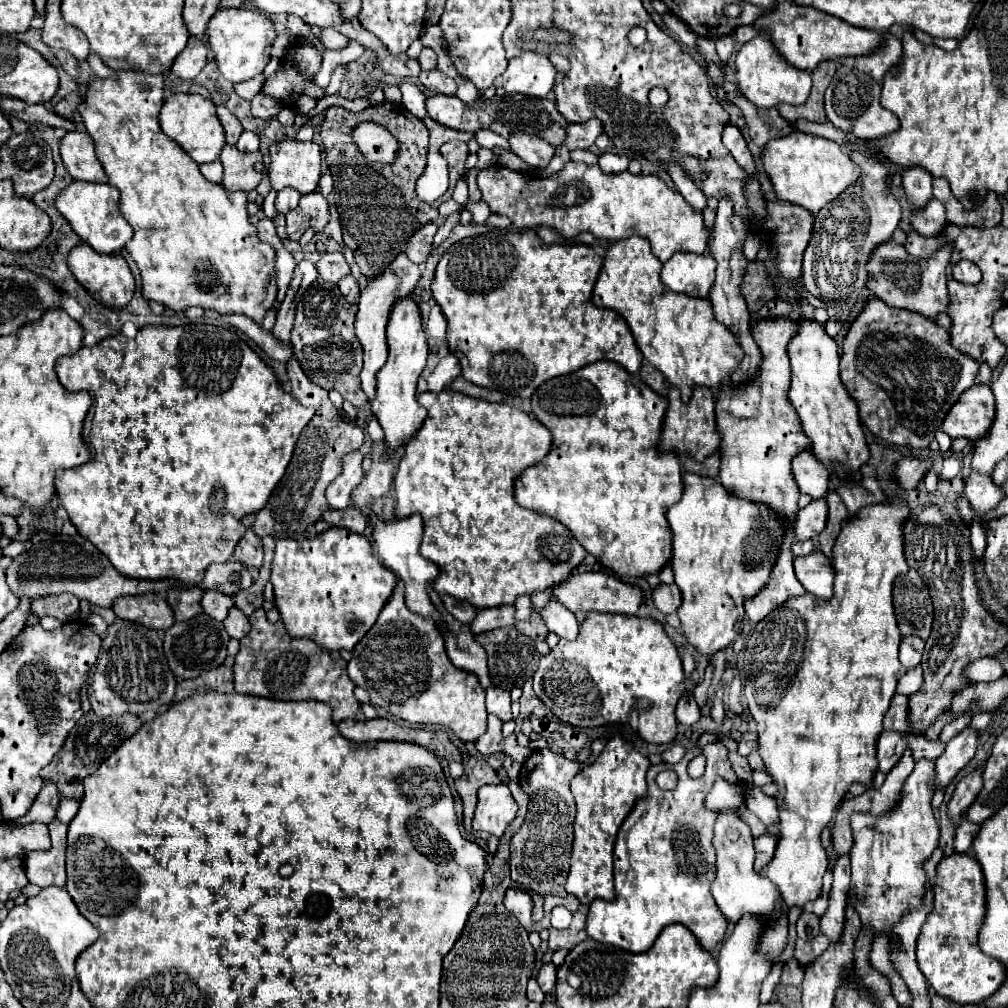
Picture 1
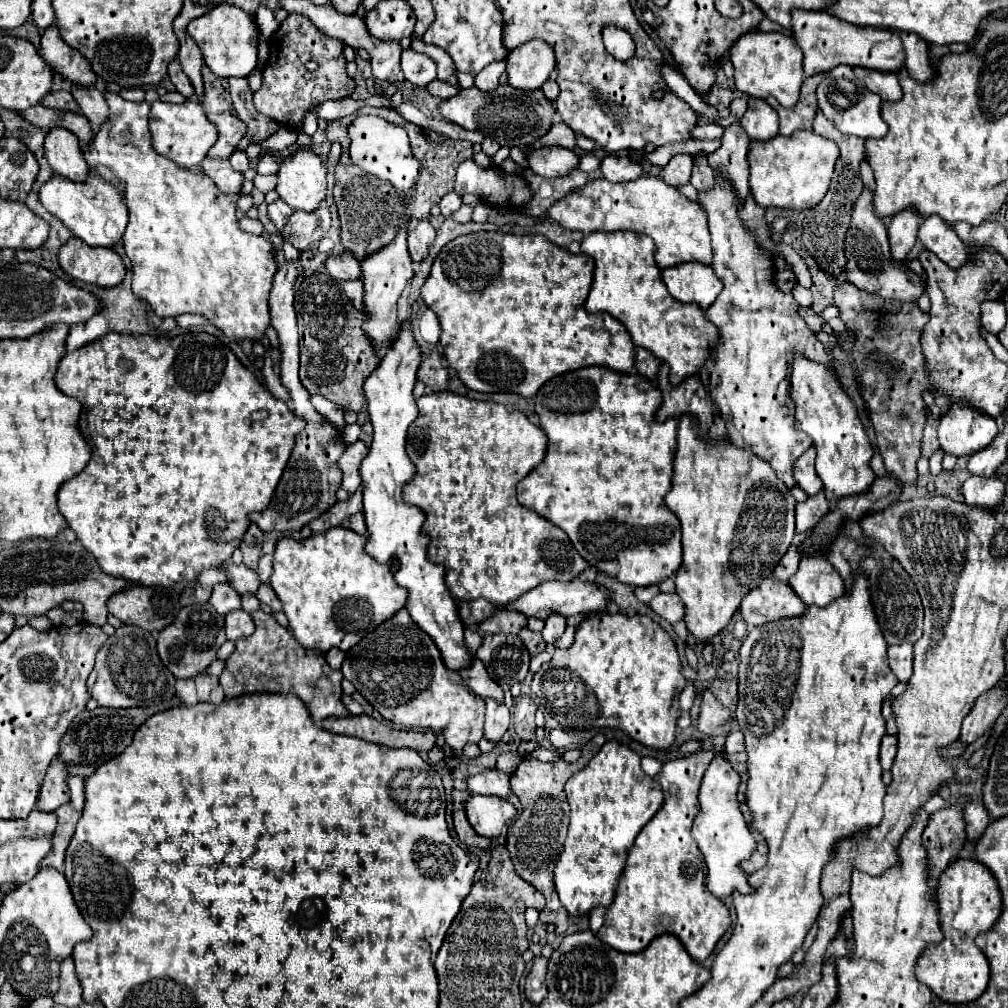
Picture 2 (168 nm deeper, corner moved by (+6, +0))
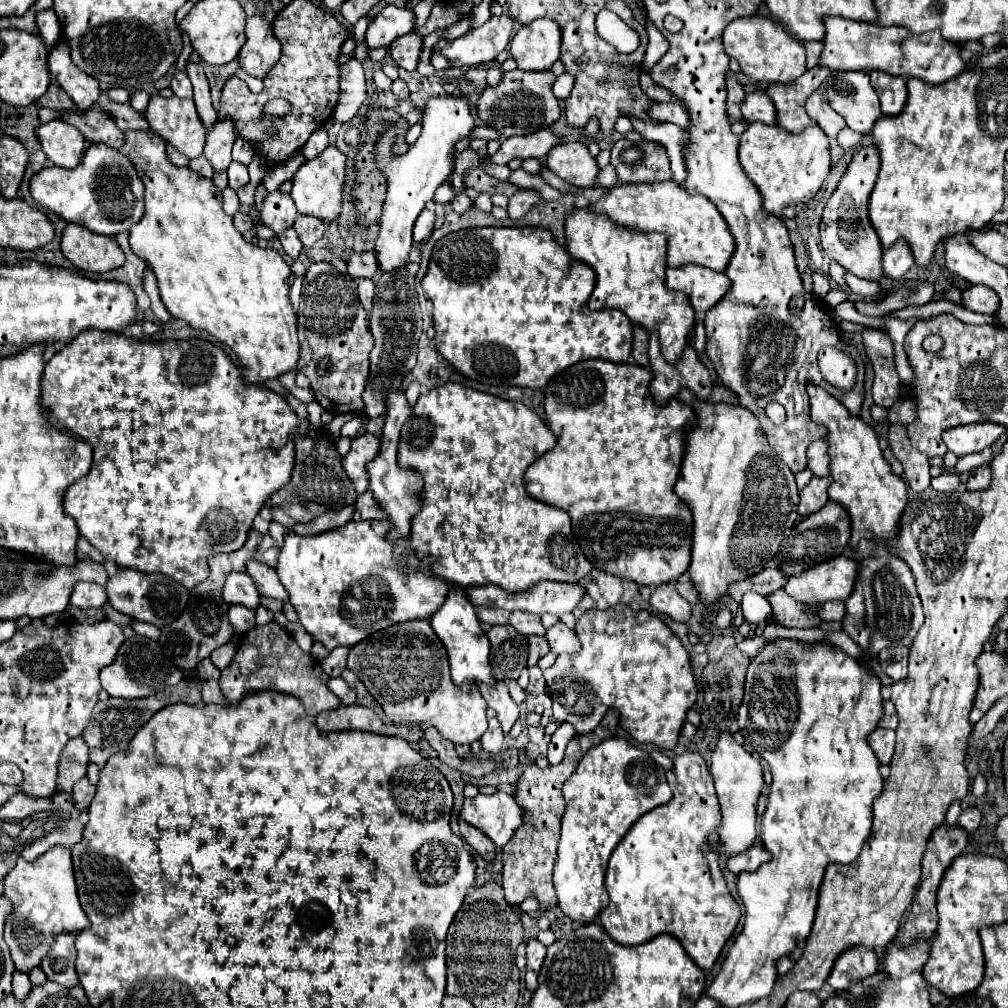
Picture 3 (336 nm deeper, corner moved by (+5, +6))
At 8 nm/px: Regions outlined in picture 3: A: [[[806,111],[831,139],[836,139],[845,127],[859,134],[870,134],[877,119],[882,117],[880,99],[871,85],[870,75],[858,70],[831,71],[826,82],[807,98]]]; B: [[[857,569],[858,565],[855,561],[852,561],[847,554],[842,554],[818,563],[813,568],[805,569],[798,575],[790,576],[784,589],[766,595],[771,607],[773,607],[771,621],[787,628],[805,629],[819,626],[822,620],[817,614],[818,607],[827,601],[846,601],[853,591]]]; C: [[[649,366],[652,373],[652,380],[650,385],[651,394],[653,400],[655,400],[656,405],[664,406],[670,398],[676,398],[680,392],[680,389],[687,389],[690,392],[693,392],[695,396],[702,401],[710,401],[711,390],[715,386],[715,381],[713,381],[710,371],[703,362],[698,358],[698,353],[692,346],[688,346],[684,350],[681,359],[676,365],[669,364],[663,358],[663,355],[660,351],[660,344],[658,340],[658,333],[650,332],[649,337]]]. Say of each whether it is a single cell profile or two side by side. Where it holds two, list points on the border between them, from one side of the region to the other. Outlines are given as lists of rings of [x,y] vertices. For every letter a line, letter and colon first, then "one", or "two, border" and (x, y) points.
A: two, border (826, 82), (825, 96), (830, 106), (847, 126)
B: two, border (783, 590), (800, 602), (807, 602), (818, 606)
C: one

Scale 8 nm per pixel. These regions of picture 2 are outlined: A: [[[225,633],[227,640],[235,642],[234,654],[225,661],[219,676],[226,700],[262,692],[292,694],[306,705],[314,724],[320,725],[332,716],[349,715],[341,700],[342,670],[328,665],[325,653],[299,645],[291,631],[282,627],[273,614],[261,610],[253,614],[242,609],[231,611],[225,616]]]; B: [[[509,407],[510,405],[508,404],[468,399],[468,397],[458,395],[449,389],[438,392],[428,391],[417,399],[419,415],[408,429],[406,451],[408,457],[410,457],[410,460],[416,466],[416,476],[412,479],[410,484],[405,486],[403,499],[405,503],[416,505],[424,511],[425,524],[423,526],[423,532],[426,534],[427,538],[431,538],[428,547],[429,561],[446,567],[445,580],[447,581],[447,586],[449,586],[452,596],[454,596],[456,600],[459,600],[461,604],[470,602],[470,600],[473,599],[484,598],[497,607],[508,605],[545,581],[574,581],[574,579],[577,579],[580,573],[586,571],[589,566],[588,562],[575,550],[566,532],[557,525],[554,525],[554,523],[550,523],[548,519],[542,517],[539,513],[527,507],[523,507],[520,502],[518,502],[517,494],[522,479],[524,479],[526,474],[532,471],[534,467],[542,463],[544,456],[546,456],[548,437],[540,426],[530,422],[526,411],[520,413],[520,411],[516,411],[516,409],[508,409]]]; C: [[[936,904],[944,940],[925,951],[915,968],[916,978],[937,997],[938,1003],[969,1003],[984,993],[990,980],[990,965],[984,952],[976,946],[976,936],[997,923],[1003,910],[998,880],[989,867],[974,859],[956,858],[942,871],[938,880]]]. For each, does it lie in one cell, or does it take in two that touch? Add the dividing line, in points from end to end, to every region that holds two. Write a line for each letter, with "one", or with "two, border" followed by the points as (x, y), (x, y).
A: two, border (252, 614), (253, 632), (234, 641)
B: one
C: one

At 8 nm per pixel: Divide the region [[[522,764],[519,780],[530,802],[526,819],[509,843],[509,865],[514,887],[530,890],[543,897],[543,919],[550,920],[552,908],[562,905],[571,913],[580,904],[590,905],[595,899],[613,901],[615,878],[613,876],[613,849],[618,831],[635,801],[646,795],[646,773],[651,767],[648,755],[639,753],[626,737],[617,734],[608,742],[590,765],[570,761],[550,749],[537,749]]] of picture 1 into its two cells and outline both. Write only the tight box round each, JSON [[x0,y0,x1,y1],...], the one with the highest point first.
[[566,734,651,905],[509,749,584,920]]

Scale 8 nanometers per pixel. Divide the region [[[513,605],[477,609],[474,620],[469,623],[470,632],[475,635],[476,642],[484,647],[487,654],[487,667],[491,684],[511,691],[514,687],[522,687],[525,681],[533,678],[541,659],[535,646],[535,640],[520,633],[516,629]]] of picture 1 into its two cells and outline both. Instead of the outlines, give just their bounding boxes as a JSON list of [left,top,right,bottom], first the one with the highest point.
[[469,605,515,636],[475,626,541,691]]

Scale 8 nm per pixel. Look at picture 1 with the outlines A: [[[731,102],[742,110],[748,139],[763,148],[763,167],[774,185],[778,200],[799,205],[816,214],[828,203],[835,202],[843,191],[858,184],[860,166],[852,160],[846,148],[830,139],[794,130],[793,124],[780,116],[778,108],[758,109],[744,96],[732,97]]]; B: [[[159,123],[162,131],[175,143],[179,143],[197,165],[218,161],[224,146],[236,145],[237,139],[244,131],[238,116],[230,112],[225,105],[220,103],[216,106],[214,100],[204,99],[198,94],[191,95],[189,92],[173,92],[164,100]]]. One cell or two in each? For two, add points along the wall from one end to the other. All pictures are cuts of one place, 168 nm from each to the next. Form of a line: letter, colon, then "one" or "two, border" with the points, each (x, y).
A: two, border (793, 129), (790, 134), (773, 139), (763, 148)
B: two, border (217, 106), (216, 116), (221, 124), (224, 139), (227, 143)

